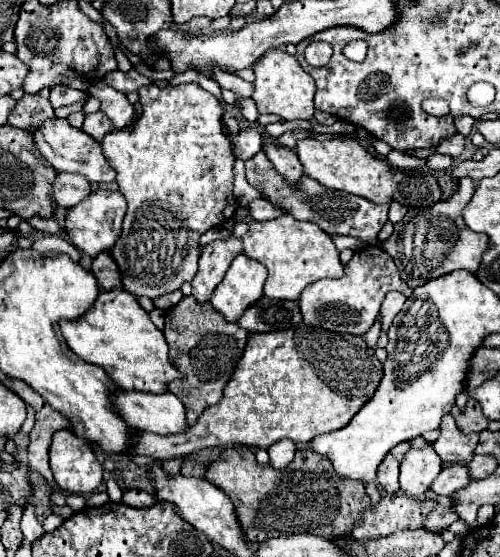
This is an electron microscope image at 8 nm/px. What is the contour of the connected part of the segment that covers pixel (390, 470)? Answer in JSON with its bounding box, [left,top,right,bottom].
[377,442,409,494]

